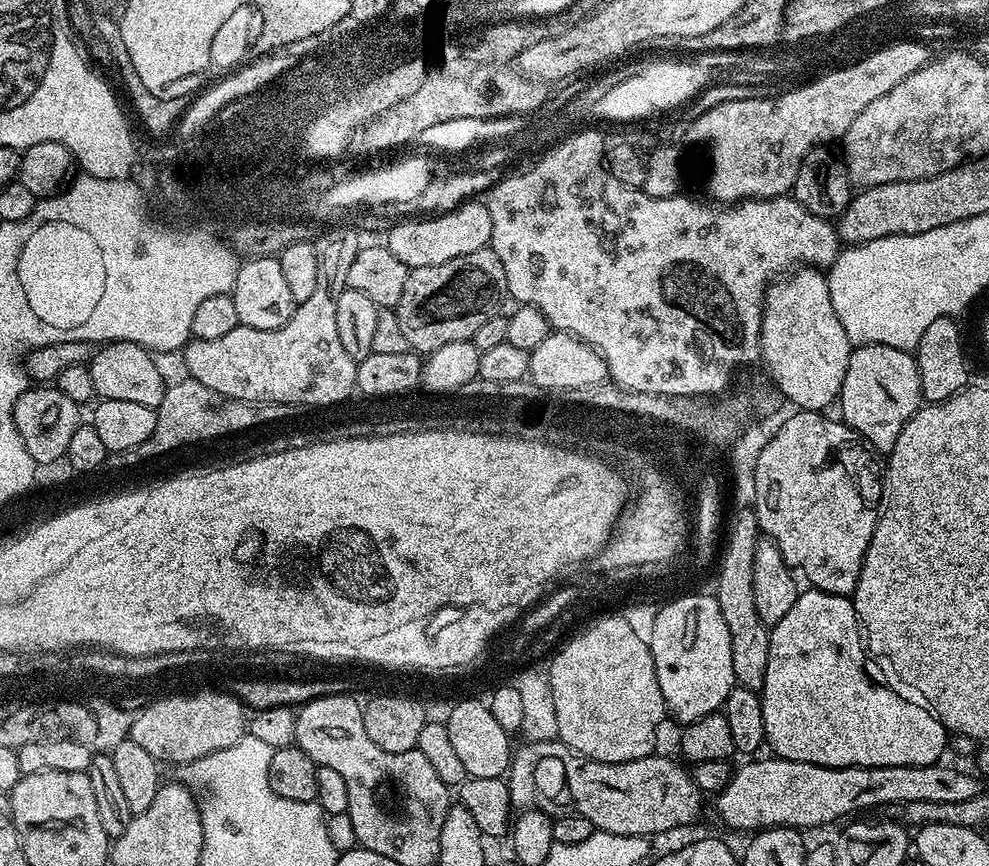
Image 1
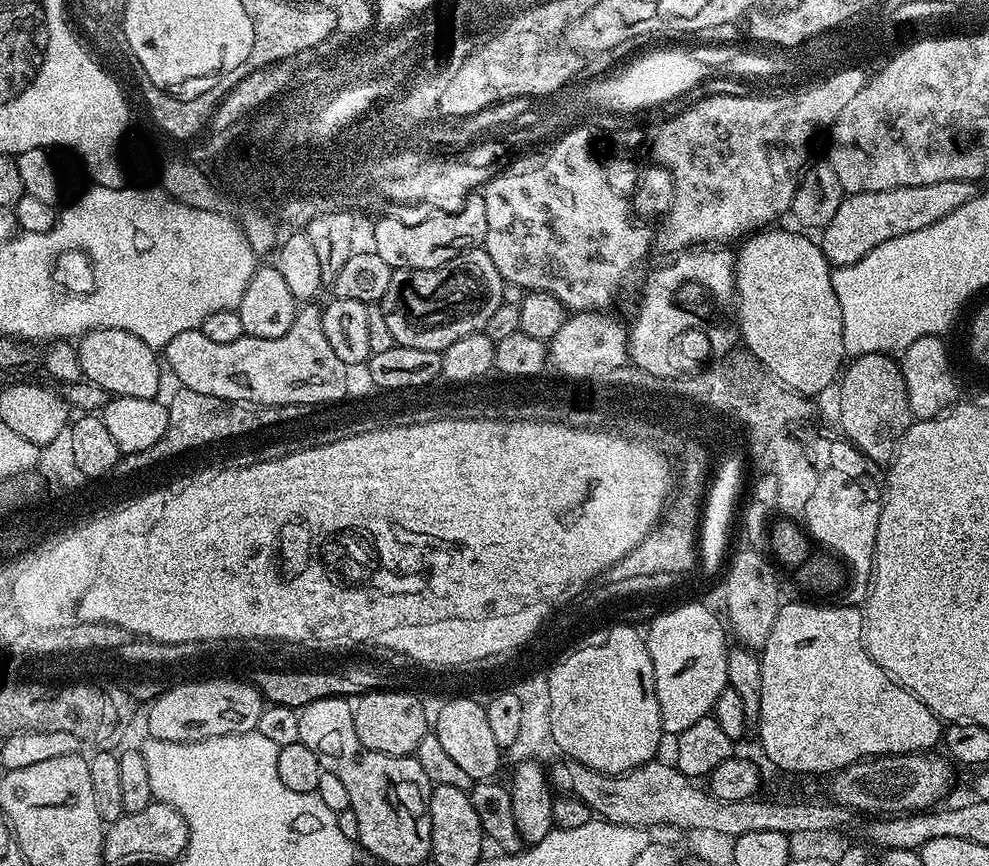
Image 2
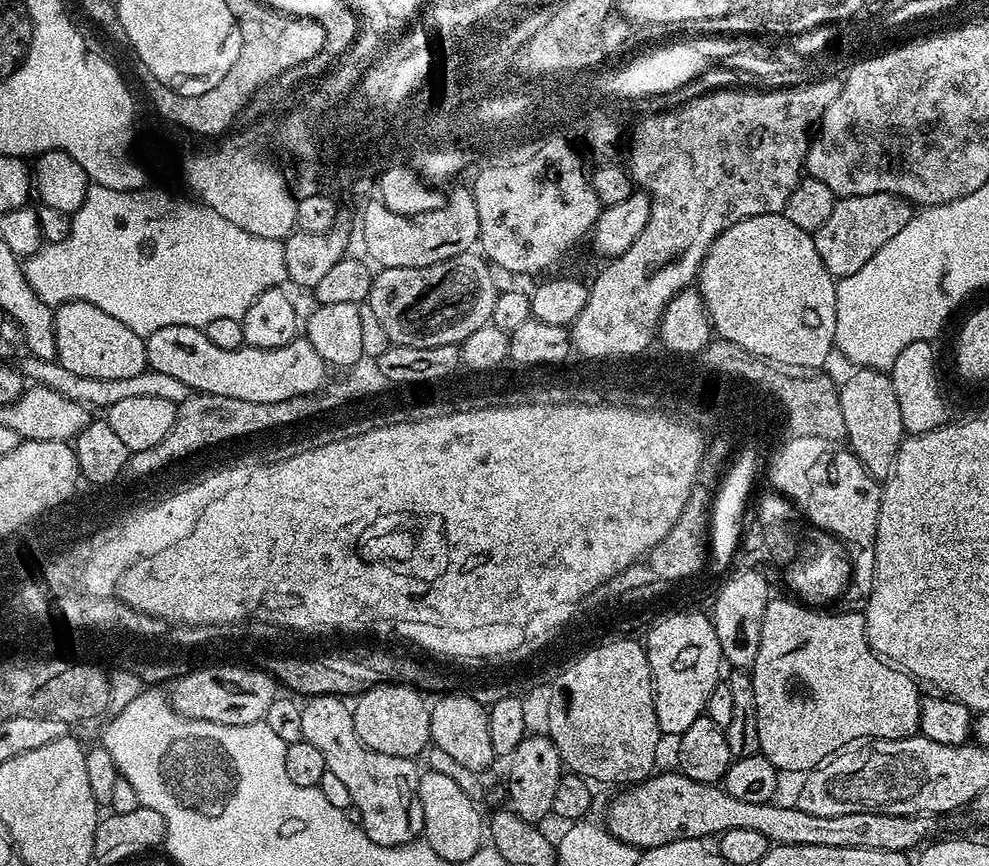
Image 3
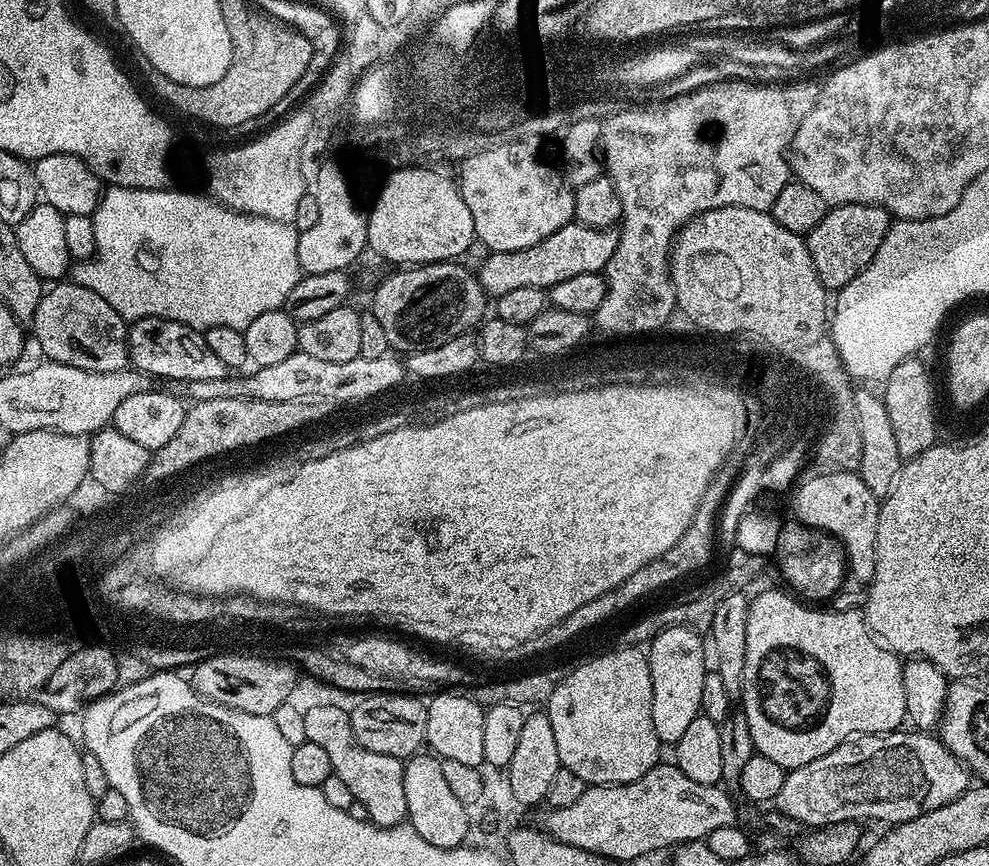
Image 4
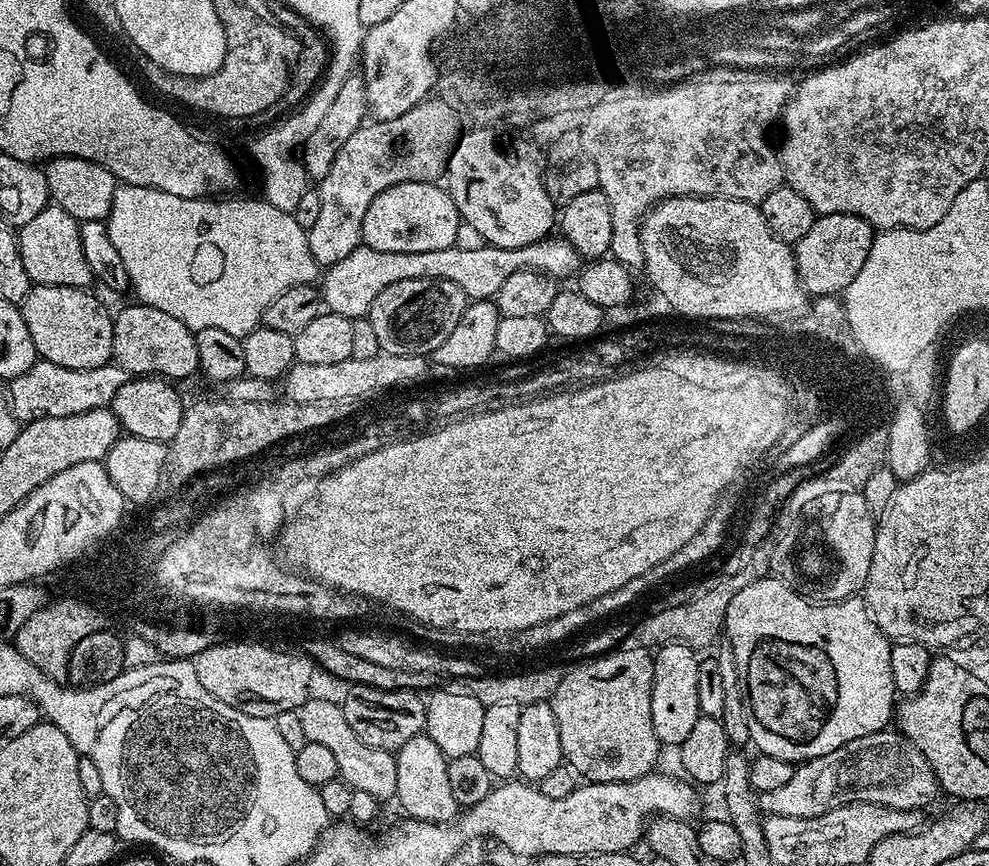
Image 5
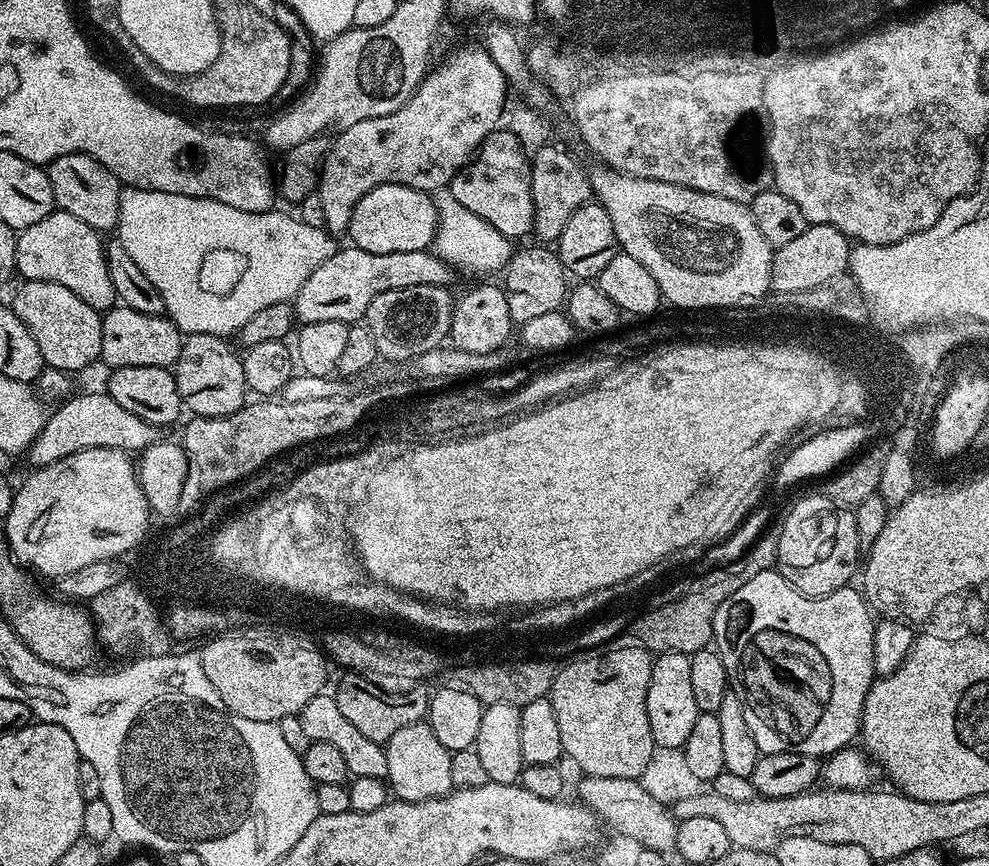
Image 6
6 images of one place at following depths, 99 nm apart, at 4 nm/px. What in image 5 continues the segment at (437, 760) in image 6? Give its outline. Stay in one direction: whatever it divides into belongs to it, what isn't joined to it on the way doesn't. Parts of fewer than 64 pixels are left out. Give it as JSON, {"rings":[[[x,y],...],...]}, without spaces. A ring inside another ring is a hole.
{"rings":[[[427,734],[410,738],[406,746],[395,753],[398,770],[398,786],[395,799],[404,807],[403,815],[413,820],[425,820],[435,824],[446,824],[456,819],[458,806],[454,802],[454,794],[450,791],[450,778],[446,775],[449,757],[434,746]]]}

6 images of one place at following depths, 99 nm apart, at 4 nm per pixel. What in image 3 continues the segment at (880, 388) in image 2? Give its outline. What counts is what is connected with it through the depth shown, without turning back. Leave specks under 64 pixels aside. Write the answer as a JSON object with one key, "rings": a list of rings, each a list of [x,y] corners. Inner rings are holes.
{"rings":[[[857,367],[839,385],[843,421],[846,424],[847,447],[862,462],[862,466],[877,482],[888,479],[896,455],[906,435],[898,398],[894,395],[892,377],[879,368]]]}

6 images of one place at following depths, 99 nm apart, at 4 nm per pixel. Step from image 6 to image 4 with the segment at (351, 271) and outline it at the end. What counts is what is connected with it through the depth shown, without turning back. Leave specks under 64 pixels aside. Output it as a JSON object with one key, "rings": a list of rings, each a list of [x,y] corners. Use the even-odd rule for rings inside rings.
{"rings":[[[573,222],[554,230],[554,234],[542,238],[542,242],[526,246],[526,250],[488,252],[480,268],[475,269],[476,280],[488,298],[507,294],[521,286],[547,290],[566,278],[574,278],[577,274],[603,273],[606,262],[610,262],[614,254],[614,246],[618,244],[619,237],[620,233],[615,227],[591,228]]]}

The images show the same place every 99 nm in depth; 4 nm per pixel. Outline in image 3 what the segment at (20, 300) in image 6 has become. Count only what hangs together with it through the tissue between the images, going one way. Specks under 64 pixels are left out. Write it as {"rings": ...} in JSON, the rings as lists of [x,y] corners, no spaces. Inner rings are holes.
{"rings":[[[73,300],[71,304],[61,304],[55,309],[54,338],[56,360],[71,374],[83,378],[131,378],[148,368],[145,337],[130,330],[126,322],[118,322],[114,314],[106,314],[106,310],[98,310],[98,306],[85,300]]]}

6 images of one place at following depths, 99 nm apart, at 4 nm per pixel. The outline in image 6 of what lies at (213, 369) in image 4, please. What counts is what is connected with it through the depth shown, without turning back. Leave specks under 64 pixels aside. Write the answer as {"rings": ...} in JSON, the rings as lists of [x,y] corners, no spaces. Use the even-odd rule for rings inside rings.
{"rings":[[[113,306],[103,313],[100,360],[107,363],[111,369],[122,366],[172,368],[183,345],[180,329],[165,315],[151,316],[123,306]]]}

